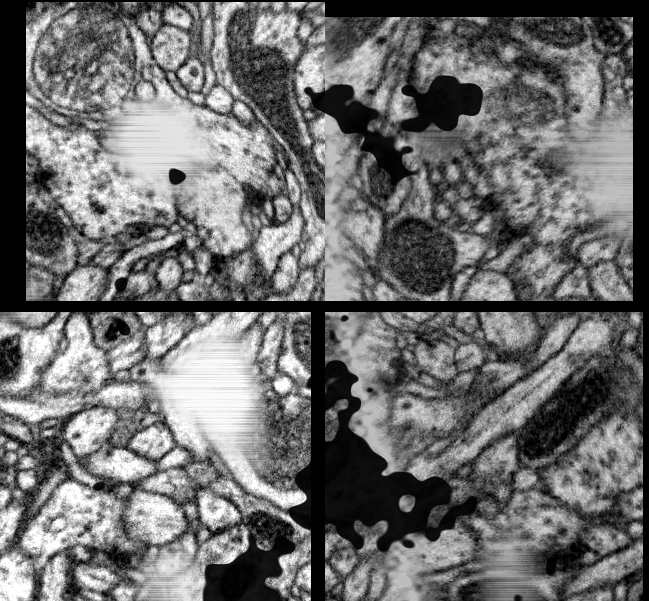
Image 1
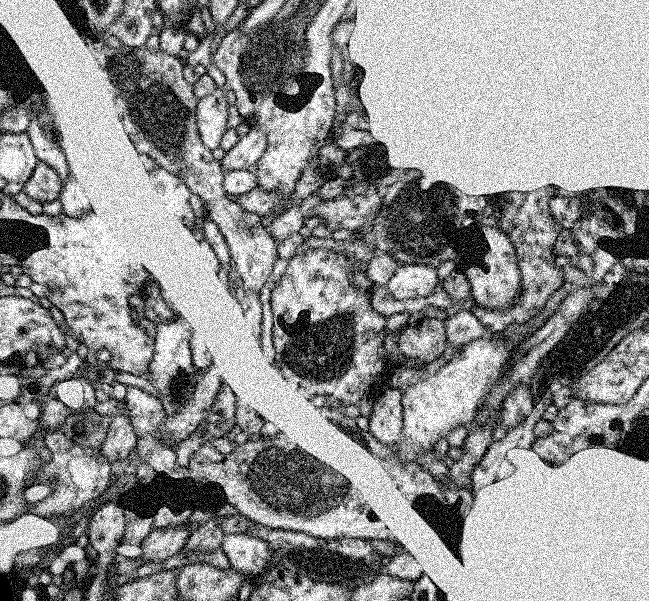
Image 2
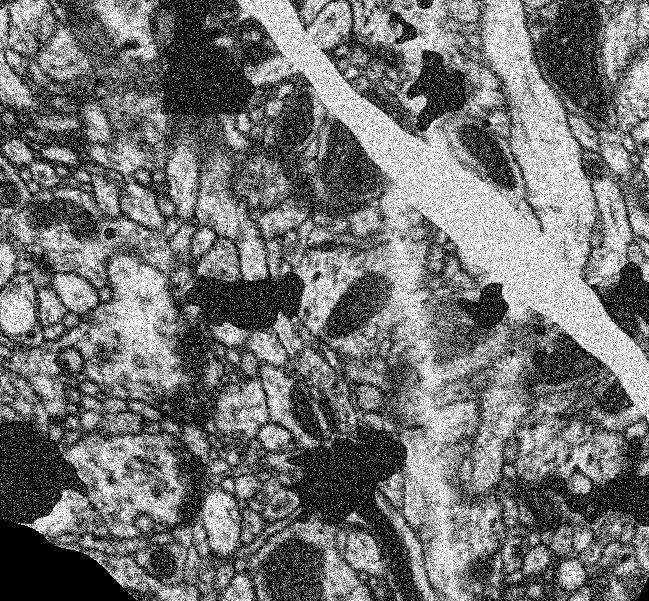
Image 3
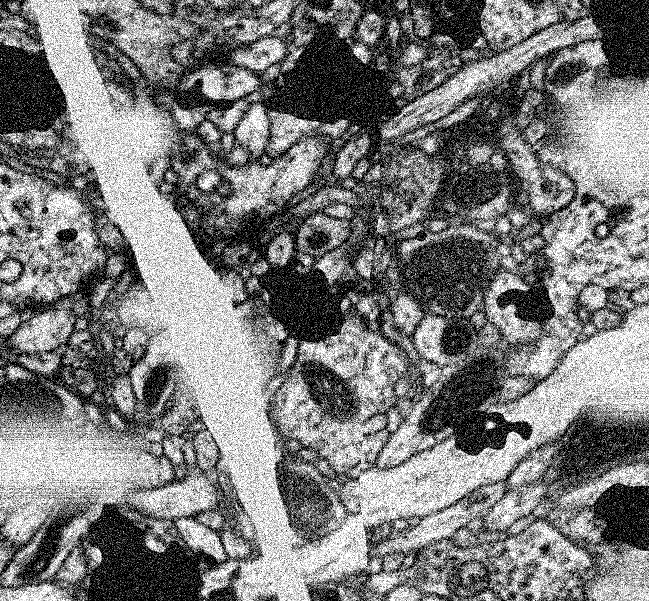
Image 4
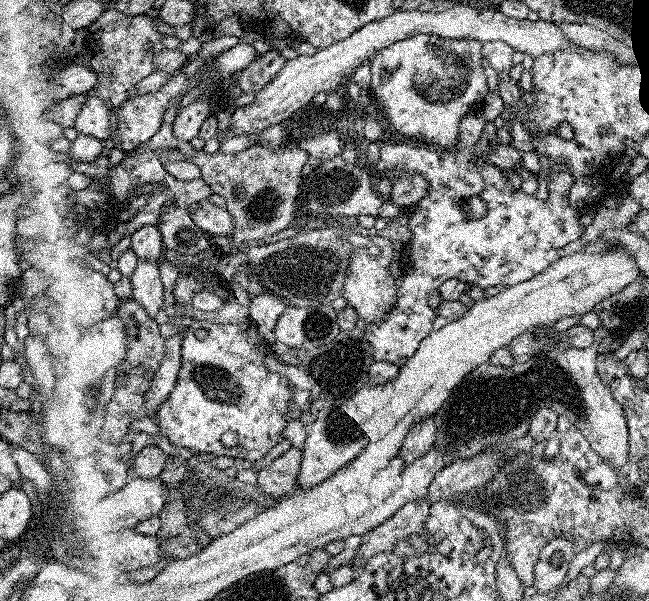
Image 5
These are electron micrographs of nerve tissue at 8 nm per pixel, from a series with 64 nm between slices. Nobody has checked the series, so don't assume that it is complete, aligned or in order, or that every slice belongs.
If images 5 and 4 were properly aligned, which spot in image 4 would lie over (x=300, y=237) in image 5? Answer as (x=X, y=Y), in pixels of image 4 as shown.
(x=438, y=235)

